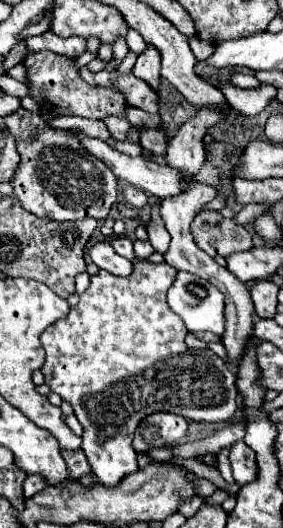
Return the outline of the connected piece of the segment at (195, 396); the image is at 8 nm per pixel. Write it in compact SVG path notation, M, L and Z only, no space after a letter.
M134 261L134 271L128 277L98 271L92 275L92 283L82 293L80 303L72 307L64 319L52 323L42 335L42 347L46 351L42 373L46 383L54 393L72 403L74 415L84 427L82 449L92 473L104 485L116 485L124 475L138 469L136 451L130 443L136 425L144 417L166 411L192 421L228 421L238 409L236 375L226 361L210 349L190 349L184 343L188 329L166 305L166 291L174 283L176 273L178 271L168 263L148 261Z

